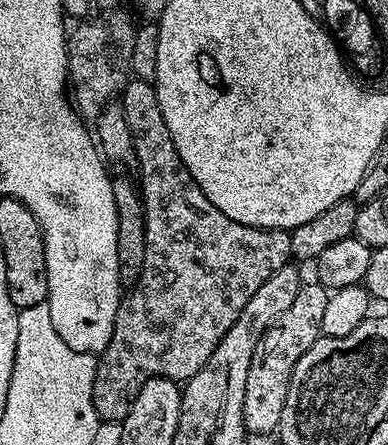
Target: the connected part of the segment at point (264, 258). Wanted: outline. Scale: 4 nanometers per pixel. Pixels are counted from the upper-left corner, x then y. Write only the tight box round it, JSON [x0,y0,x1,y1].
[92,79,291,423]

